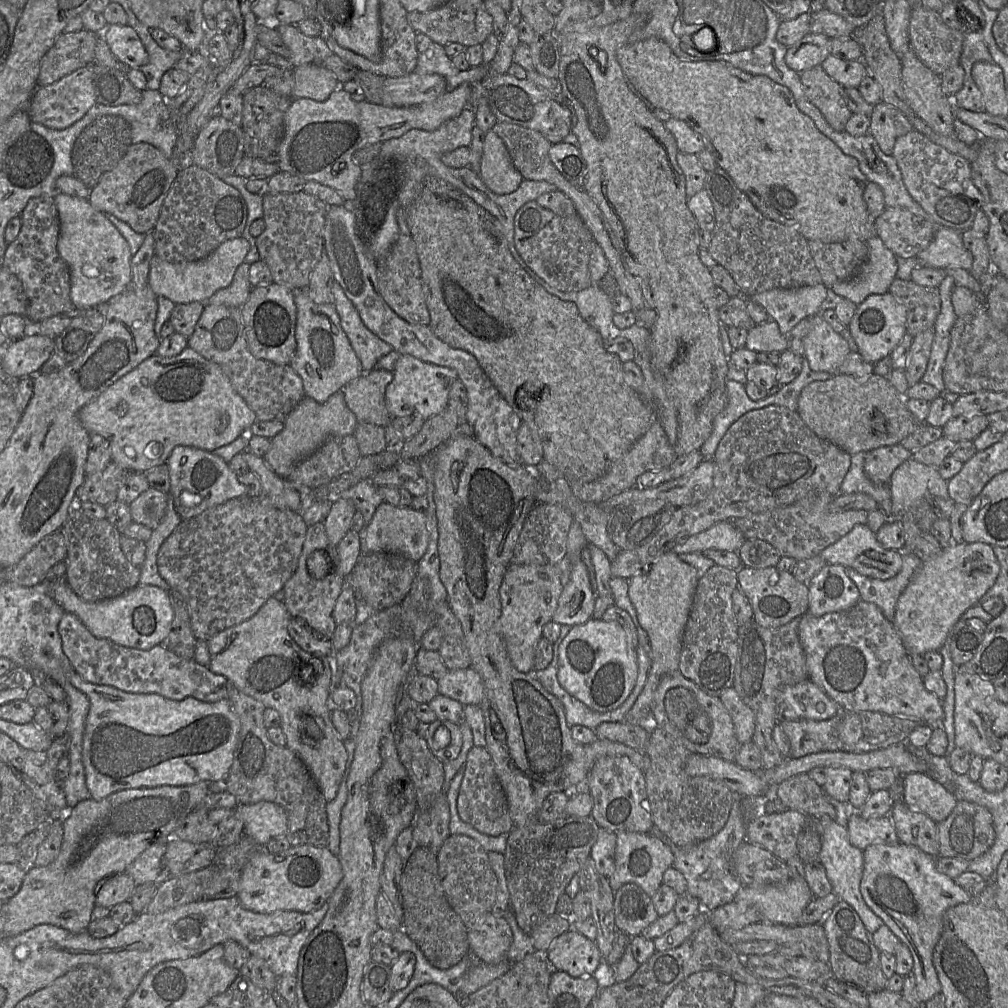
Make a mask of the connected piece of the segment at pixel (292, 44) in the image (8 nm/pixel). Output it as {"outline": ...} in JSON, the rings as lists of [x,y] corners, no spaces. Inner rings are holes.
{"outline":[[[276,24],[276,28],[290,52],[287,61],[292,68],[306,64],[322,65],[333,54],[320,36],[304,35],[296,25]]]}

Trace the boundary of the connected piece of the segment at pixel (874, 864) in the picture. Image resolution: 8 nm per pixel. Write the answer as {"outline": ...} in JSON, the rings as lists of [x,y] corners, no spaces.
{"outline":[[[901,842],[893,845],[876,843],[863,850],[863,856],[862,897],[909,949],[913,957],[916,1000],[925,1003],[941,993],[932,955],[943,928],[944,913],[953,906],[969,902],[973,896],[954,879],[938,871],[934,857],[915,846]]]}

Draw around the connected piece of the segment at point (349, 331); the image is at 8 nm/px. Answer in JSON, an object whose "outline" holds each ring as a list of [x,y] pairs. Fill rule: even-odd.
{"outline":[[[330,281],[329,286],[334,295],[334,305],[341,327],[359,358],[363,371],[372,371],[378,360],[393,351],[393,347],[365,326],[358,311],[337,282]]]}

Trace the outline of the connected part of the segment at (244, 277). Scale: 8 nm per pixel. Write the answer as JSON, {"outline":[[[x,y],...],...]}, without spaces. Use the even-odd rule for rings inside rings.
{"outline":[[[245,261],[235,271],[231,284],[218,290],[205,302],[204,305],[224,305],[232,308],[241,308],[247,301],[252,285],[249,280],[249,267]]]}

